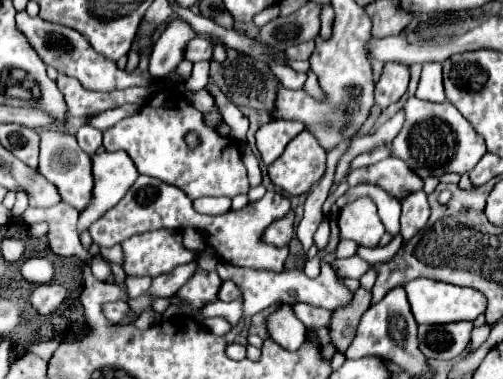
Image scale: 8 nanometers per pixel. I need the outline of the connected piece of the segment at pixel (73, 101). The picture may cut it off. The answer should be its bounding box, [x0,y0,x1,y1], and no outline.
[56,74,154,116]

